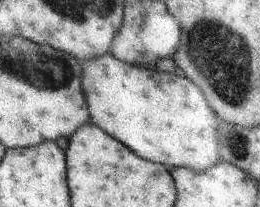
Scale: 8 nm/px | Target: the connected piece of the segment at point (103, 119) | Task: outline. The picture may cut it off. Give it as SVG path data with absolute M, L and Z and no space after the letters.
M104 54L100 58L84 60L82 62L82 90L86 94L86 104L90 110L90 120L102 128L108 136L116 138L124 146L128 146L134 154L160 162L166 166L186 166L196 172L204 172L206 168L222 162L222 154L218 148L218 128L214 112L210 110L206 98L202 96L200 88L186 80L184 76L174 74L162 74L150 68L130 65L110 54Z

